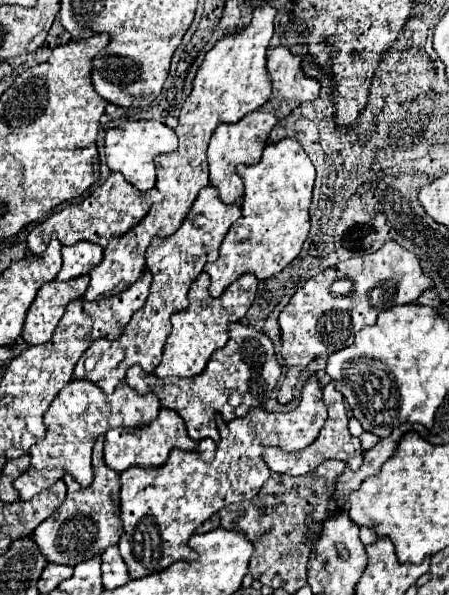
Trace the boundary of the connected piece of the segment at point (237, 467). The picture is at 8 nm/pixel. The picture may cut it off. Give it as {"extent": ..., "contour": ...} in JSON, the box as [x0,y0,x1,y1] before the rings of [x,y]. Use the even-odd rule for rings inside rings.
{"extent":[119,375,327,579],"contour":[[[311,375],[303,389],[299,405],[289,413],[271,413],[263,407],[253,407],[245,417],[229,423],[221,415],[215,417],[221,433],[219,443],[203,439],[193,451],[173,449],[161,467],[131,467],[121,473],[121,519],[123,535],[119,541],[121,557],[129,567],[131,579],[139,579],[163,571],[175,561],[193,561],[197,553],[187,545],[195,529],[219,509],[241,503],[255,493],[269,479],[269,469],[261,451],[277,445],[285,451],[297,451],[311,445],[327,421],[323,405],[323,389],[317,375]]]}

